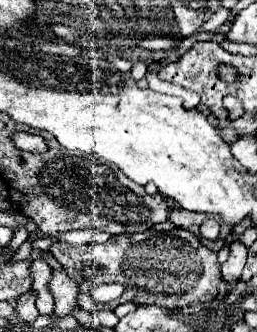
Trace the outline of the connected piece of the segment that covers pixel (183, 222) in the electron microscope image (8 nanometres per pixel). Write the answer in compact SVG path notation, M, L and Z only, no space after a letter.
M171 210L171 216L169 220L179 226L179 228L185 228L193 234L199 234L199 226L207 220L207 218L217 218L217 216L211 216L211 214L197 214L197 212L187 212L187 210Z

